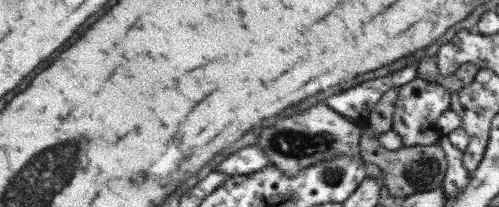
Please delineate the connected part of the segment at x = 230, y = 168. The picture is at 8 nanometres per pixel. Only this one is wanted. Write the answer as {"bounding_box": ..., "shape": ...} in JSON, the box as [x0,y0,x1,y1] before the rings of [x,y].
{"bounding_box":[216,144,271,176],"shape":[[[255,144],[239,149],[231,156],[223,157],[216,171],[223,172],[227,176],[255,174],[255,172],[267,167],[267,165],[271,165],[269,156],[265,156],[261,146]]]}

